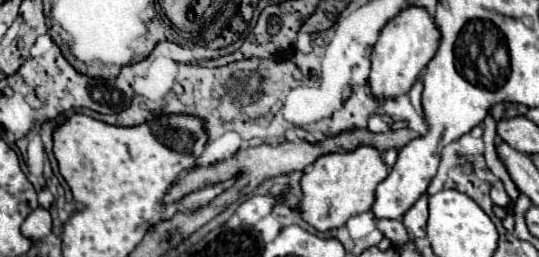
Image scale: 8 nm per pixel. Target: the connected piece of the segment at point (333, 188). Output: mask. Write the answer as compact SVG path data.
M358 147L350 153L324 155L300 179L302 201L298 203L298 215L320 233L338 229L346 225L350 217L364 213L372 207L374 189L386 177L388 167L384 165L382 155L372 147Z

